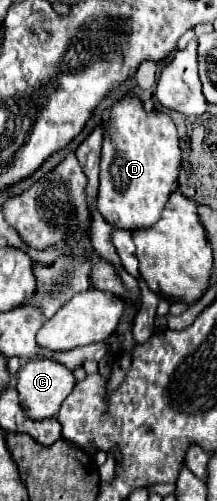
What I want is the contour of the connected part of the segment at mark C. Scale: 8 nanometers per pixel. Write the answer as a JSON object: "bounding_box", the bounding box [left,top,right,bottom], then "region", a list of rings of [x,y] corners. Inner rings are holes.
{"bounding_box":[17,359,75,419],"region":[[[51,359],[27,361],[27,365],[23,365],[17,373],[17,391],[19,391],[21,409],[25,411],[25,415],[29,419],[55,417],[55,413],[59,411],[59,405],[71,393],[73,385],[75,385],[73,373],[65,365],[61,365],[57,361],[51,361]]]}

